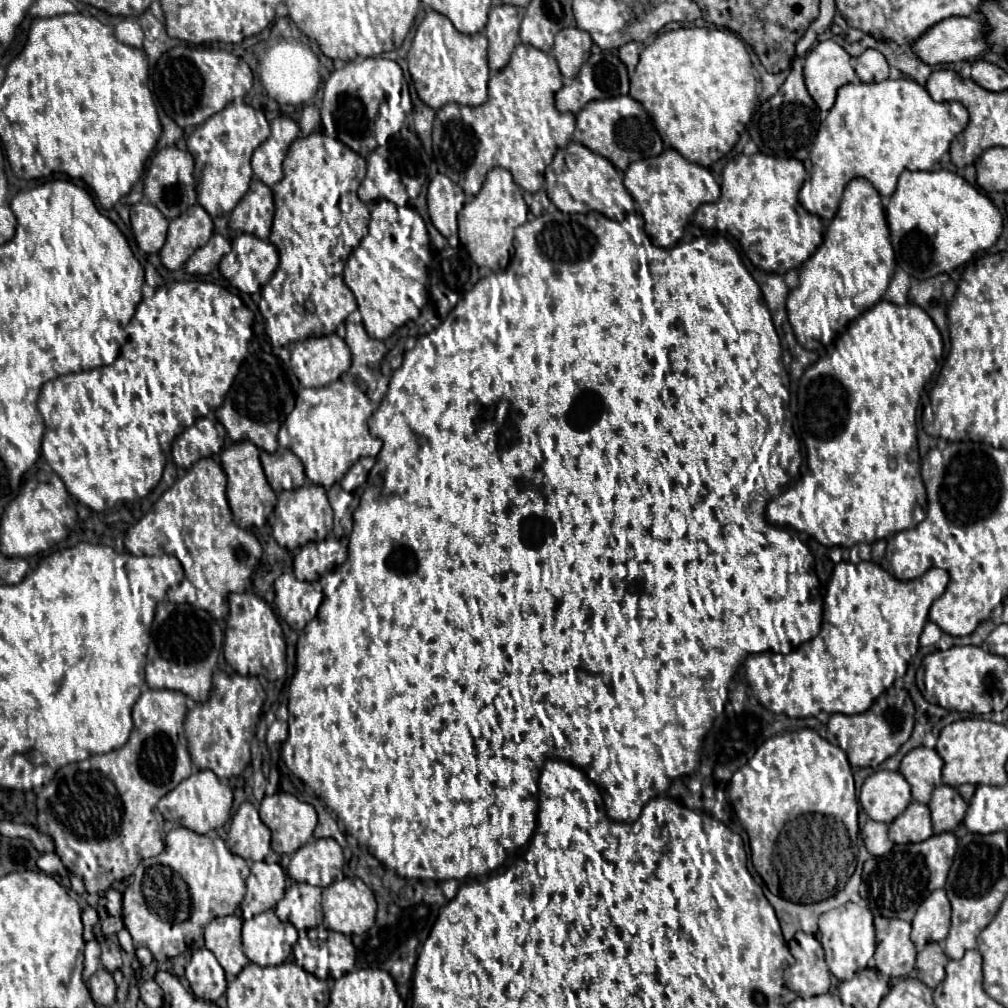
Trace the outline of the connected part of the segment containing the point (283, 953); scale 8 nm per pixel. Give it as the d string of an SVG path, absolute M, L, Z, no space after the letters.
M265 911L243 923L243 953L251 963L267 967L286 961L298 932L291 923L281 922L275 911Z

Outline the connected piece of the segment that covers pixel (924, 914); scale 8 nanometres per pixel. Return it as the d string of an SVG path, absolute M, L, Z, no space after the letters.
M943 889L933 891L917 909L913 919L911 941L921 951L931 941L943 941L949 933L951 903Z

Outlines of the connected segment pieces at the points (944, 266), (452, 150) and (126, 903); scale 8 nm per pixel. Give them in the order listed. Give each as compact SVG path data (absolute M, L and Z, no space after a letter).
M903 171L891 203L887 223L895 259L915 279L929 279L967 263L977 251L997 243L1003 217L993 201L951 171Z
M517 45L509 65L489 79L489 99L479 107L463 107L449 103L437 111L433 123L433 157L437 161L439 173L447 175L451 181L459 183L467 195L481 191L485 175L493 167L503 167L511 171L513 179L529 193L535 193L543 185L545 167L551 163L557 149L565 149L571 141L575 129L573 113L559 113L555 109L555 93L563 87L563 75L557 67L555 57L535 49L533 45Z
M175 827L165 837L165 851L145 859L133 877L133 883L123 891L123 923L135 947L147 947L163 963L185 953L211 919L235 913L245 897L249 867L245 859L227 849L223 839Z

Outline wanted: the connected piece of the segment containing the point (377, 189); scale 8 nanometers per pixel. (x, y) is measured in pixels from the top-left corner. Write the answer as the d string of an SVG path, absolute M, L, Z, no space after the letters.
M387 146L378 147L367 158L367 173L359 187L359 199L363 203L387 199L403 207L417 197L409 197L401 181L401 175L389 165L387 153L389 153Z

